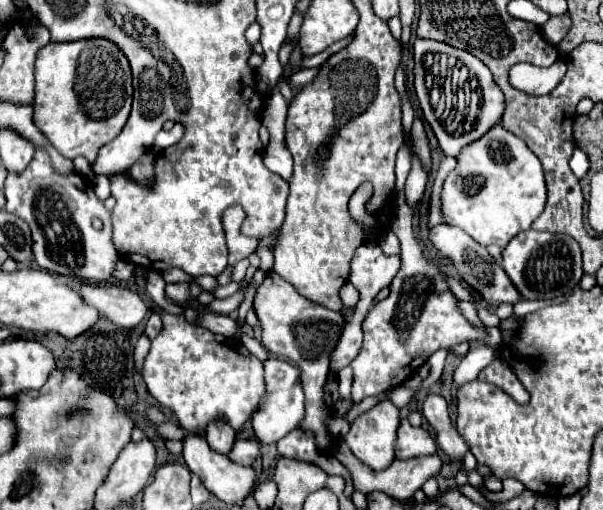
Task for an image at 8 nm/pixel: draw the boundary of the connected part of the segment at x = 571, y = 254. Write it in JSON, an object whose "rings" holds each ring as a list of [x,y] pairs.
{"rings":[[[522,231],[518,233],[510,245],[502,253],[502,267],[508,273],[510,281],[520,289],[524,299],[554,299],[568,291],[572,291],[582,271],[582,251],[576,239],[570,235],[556,235],[556,233],[542,233],[542,231]]]}

